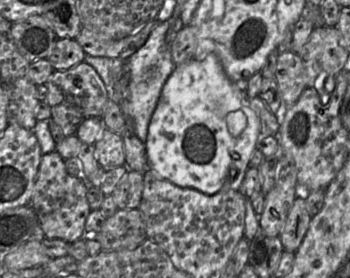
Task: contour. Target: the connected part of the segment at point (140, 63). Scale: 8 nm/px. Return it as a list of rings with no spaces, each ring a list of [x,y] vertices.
[[[168,20],[159,22],[151,31],[144,45],[125,61],[130,70],[128,95],[122,100],[121,106],[125,114],[133,121],[133,131],[140,141],[145,144],[147,131],[152,114],[159,100],[165,81],[175,68],[172,60],[171,46],[166,43]]]

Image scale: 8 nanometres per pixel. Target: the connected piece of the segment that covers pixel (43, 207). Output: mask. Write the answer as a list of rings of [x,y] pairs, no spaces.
[[[54,151],[42,155],[30,206],[36,212],[45,238],[73,243],[85,236],[85,223],[91,212],[87,201],[88,186],[85,179],[72,177],[67,173],[64,159],[59,153]]]

